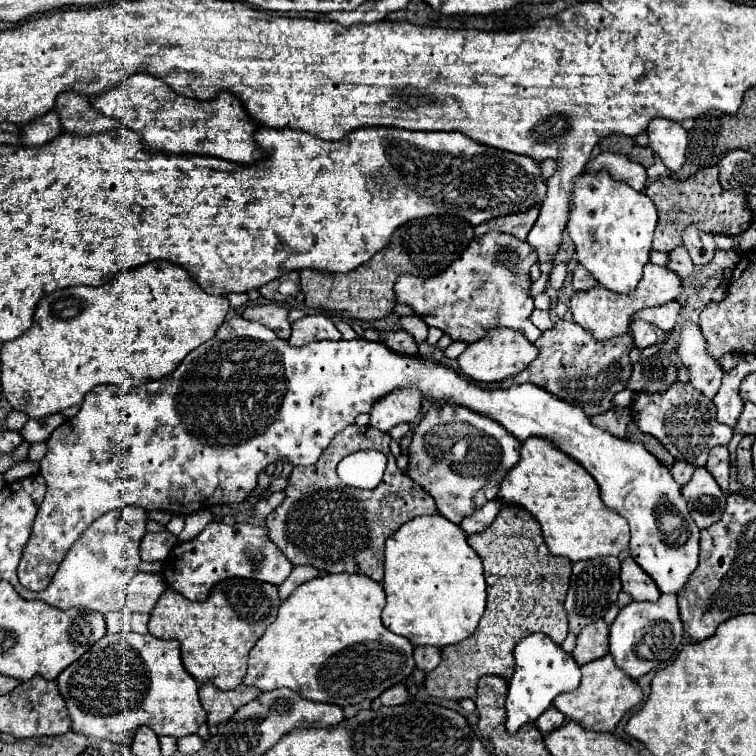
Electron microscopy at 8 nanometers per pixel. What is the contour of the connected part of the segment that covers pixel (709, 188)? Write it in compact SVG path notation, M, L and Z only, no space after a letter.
M706 167L688 179L674 181L662 177L650 181L644 193L658 209L658 227L654 233L654 251L672 251L682 245L682 233L688 225L698 227L704 233L740 235L750 227L752 213L746 207L746 195L742 189L722 189L718 183L718 167Z

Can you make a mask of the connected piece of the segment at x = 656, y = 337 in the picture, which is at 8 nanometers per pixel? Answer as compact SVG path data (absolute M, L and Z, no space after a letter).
M632 321L630 329L632 329L634 343L636 343L636 347L640 347L640 349L652 347L652 345L656 345L656 343L662 343L662 341L668 337L666 331L662 331L660 327L656 327L656 325L652 325L652 323L646 323L646 321Z

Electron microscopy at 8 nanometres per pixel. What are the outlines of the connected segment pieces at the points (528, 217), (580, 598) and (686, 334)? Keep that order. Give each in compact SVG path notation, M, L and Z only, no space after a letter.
M532 209L528 213L518 213L516 217L500 217L500 221L488 221L488 225L478 225L474 229L476 237L482 237L490 231L500 231L500 233L510 233L514 237L520 237L522 241L530 233L538 219L538 209Z
M598 557L588 561L574 563L572 569L572 581L570 589L566 593L566 613L568 613L568 625L574 635L578 635L586 625L602 619L606 611L616 601L616 595L620 593L620 561L618 557Z
M694 321L682 323L678 335L678 357L690 375L692 387L712 399L720 387L724 369L708 353L708 341Z

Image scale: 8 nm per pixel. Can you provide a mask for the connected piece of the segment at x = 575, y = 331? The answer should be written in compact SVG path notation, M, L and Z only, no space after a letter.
M560 319L552 329L542 333L542 337L534 343L534 347L540 351L540 355L536 357L536 365L530 365L516 377L506 379L502 383L480 383L480 385L486 389L488 387L496 389L496 387L510 387L512 383L530 381L538 387L544 387L552 395L564 399L566 403L582 407L586 415L608 411L608 407L612 407L612 395L626 389L626 381L632 371L632 363L628 359L632 339L628 333L616 339L596 341L574 321Z

